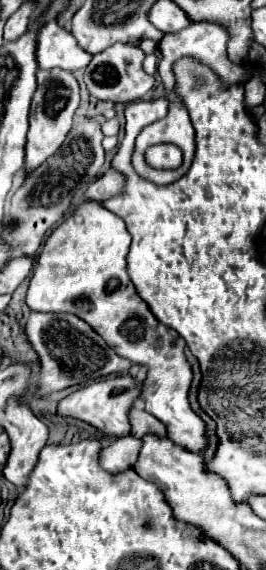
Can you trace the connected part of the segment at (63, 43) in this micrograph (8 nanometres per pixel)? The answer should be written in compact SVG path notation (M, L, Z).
M49 20L39 28L37 40L37 64L39 68L63 68L63 70L81 70L89 64L91 56L77 44L73 34L67 28L61 28L55 20Z

